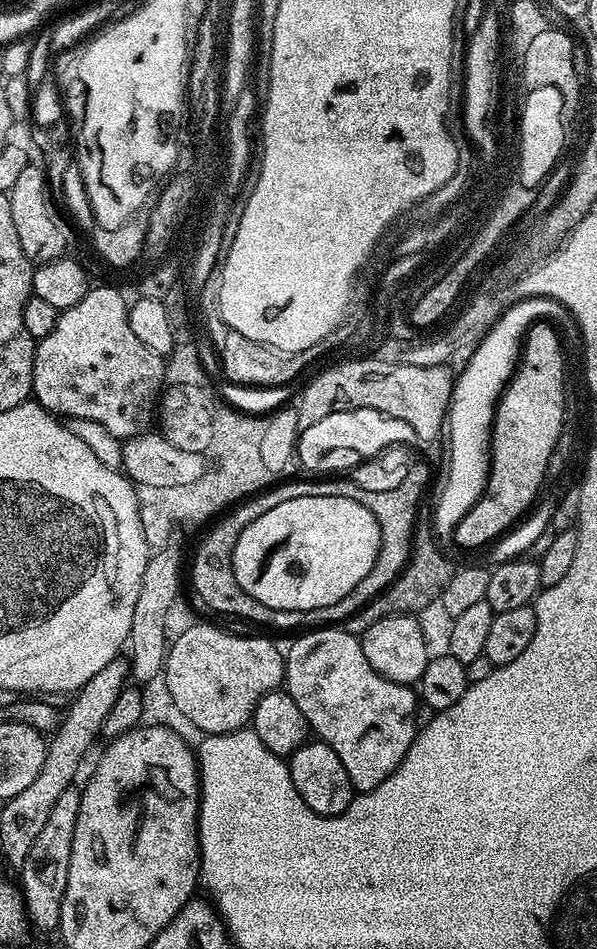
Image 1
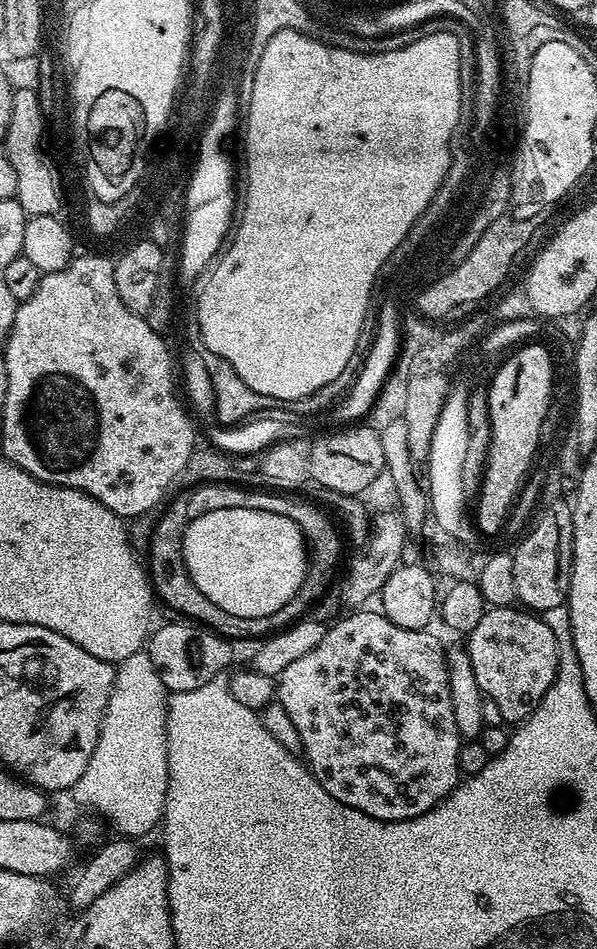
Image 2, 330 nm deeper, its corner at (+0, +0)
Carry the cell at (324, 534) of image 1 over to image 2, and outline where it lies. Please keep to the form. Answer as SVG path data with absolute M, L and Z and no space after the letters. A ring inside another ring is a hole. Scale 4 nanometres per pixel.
M222 509L213 510L208 514L202 514L201 517L189 519L188 526L184 536L184 560L186 570L189 571L190 578L193 579L194 586L202 590L210 602L215 606L221 607L228 614L237 615L238 618L244 618L248 622L260 622L264 617L274 615L290 598L296 596L296 591L302 586L304 575L308 573L308 546L302 534L302 530L290 518L282 518L282 514L271 512L270 510L246 510L246 509Z

